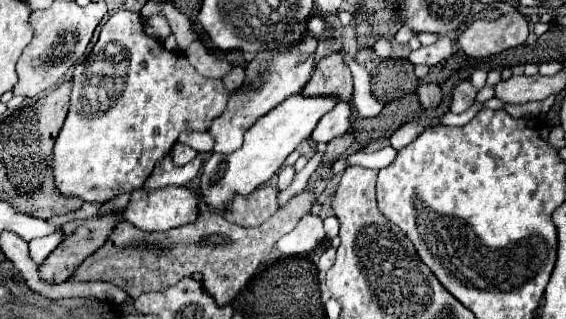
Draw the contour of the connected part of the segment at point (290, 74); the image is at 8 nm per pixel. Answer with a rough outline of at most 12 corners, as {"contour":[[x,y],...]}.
{"contour":[[319,38],[261,50],[209,128],[231,154],[311,78]]}

